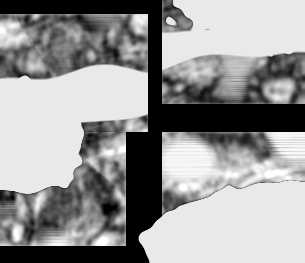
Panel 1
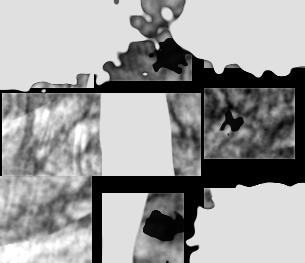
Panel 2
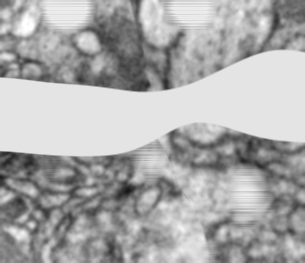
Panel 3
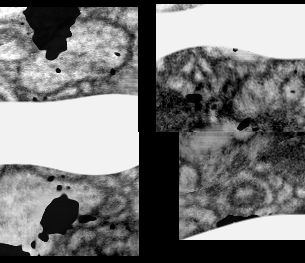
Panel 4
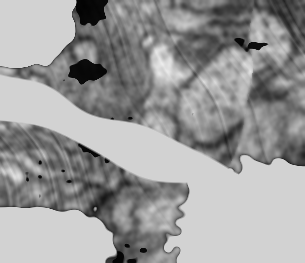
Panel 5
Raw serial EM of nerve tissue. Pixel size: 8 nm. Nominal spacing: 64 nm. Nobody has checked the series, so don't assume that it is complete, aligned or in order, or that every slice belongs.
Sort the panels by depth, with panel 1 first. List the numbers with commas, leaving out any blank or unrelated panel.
1, 2, 5, 3, 4

